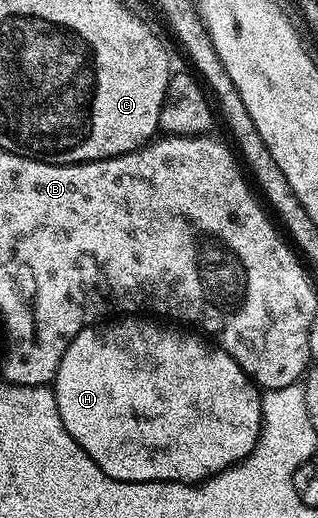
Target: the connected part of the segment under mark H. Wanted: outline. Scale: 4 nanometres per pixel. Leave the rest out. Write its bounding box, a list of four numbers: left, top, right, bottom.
[54,317,262,485]

